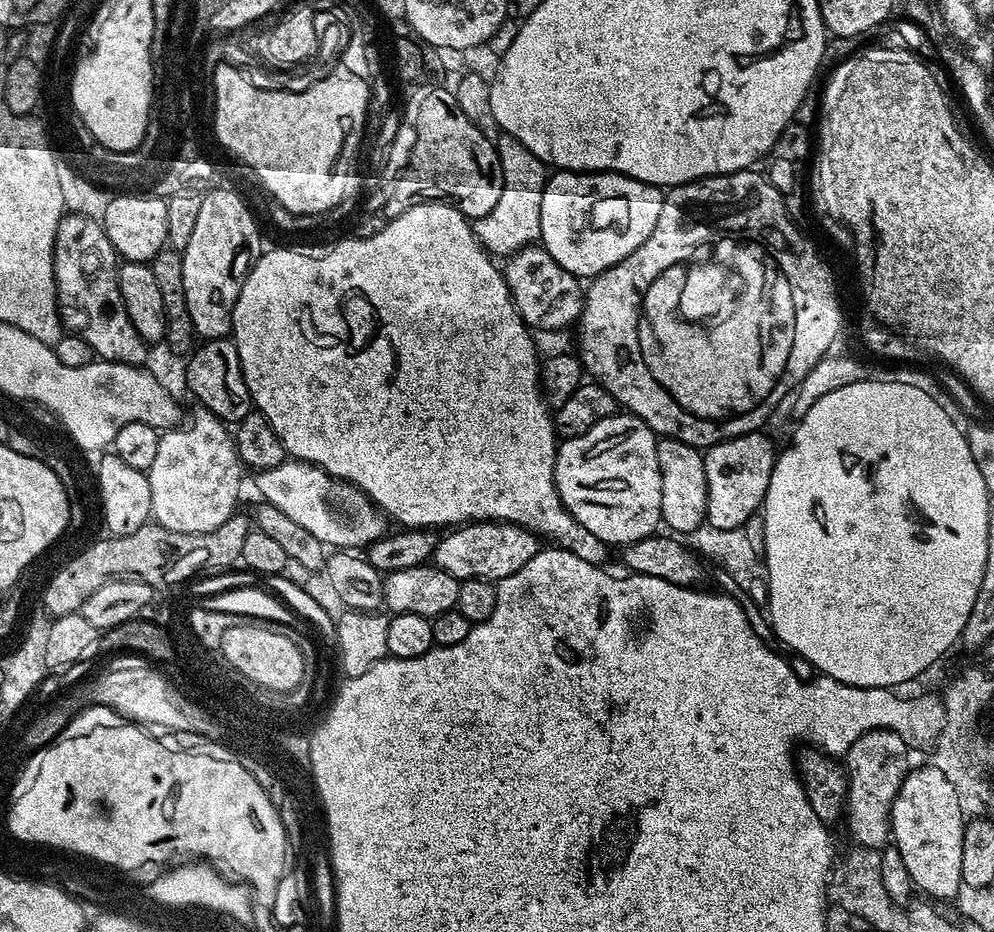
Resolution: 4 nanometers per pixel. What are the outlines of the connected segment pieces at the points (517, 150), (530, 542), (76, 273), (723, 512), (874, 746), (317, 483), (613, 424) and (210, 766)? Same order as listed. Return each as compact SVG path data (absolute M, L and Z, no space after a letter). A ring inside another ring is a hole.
M507 134L497 137L494 143L502 166L502 195L498 197L498 202L494 210L490 210L490 214L475 220L472 233L493 257L507 258L539 241L542 226L542 194L550 172L537 156L530 154L530 150L522 146L522 142Z
M477 520L445 531L434 550L432 560L435 567L446 570L446 574L450 574L458 581L490 580L499 582L505 580L510 574L514 574L514 570L522 570L522 566L526 566L526 562L530 562L530 558L534 558L534 554L538 554L540 551L542 551L541 537L528 528L517 524L505 524L499 520Z
M69 211L63 216L56 231L52 265L63 327L81 336L101 360L143 365L150 348L126 314L118 279L118 257L101 223L82 213Z
M754 431L747 436L735 436L733 440L712 445L703 453L708 487L707 523L722 530L742 529L752 515L761 511L778 452L760 435L764 434Z
M871 728L846 753L846 821L848 820L848 832L856 839L854 841L859 847L880 850L889 843L892 804L910 771L908 755L910 749L907 742L890 728Z
M288 458L278 466L257 471L255 476L256 488L265 501L282 510L329 549L364 550L389 531L384 513L361 488L339 480L316 464Z
M629 412L603 419L586 434L563 439L557 445L555 488L564 508L609 546L627 546L653 535L662 522L657 448L653 429Z
M119 722L109 728L92 728L81 736L57 738L46 748L33 751L32 756L23 761L26 768L23 779L15 787L16 796L16 832L19 836L32 836L32 840L48 840L52 844L72 844L73 850L92 852L92 856L112 860L112 864L122 866L144 866L144 860L160 860L160 856L172 852L172 848L180 848L188 852L204 852L208 856L216 856L216 860L224 860L224 864L232 864L236 872L244 872L245 885L260 884L260 888L277 890L281 887L280 879L284 876L284 859L289 859L290 847L288 835L284 832L283 823L271 798L262 786L239 763L236 758L219 760L216 756L203 756L200 752L175 752L164 744L159 744L152 736L147 736L143 727L132 722Z

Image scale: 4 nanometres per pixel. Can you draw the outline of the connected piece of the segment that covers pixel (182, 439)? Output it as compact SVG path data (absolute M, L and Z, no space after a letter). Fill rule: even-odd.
M193 407L192 417L175 428L160 432L158 454L154 466L147 470L150 482L151 519L155 523L179 532L209 532L226 522L237 511L236 499L240 496L242 465L229 429L206 408Z

